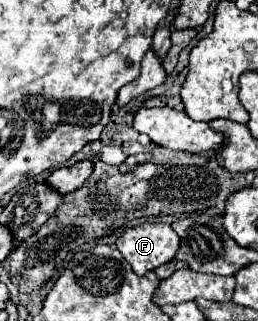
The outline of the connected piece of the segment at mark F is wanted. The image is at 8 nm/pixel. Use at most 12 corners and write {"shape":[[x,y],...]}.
{"shape":[[143,222],[115,242],[135,274],[175,258],[169,224]]}

